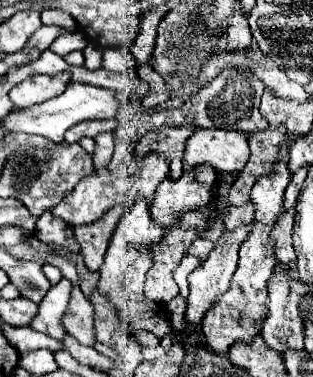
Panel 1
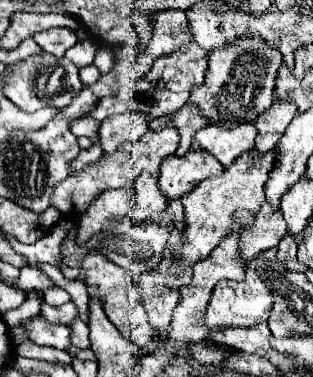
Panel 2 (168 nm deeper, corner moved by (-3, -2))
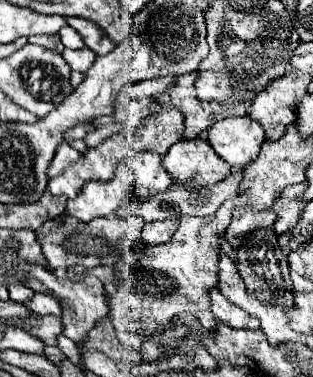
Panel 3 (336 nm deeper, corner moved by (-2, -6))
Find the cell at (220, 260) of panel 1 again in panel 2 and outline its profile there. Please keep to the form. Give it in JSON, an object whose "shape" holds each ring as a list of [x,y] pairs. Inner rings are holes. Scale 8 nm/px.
{"shape":[[[267,203],[255,215],[255,223],[239,235],[239,247],[245,261],[251,261],[263,249],[275,247],[287,233],[287,225],[281,213],[273,211]]]}

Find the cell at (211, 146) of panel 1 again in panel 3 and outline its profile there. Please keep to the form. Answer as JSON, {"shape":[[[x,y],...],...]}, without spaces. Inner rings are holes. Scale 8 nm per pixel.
{"shape":[[[244,115],[214,123],[208,129],[206,139],[226,163],[230,163],[232,167],[246,167],[258,157],[266,135],[258,121]]]}

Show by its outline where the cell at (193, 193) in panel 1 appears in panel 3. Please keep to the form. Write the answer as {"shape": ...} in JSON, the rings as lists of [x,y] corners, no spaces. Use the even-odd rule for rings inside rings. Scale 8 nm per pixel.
{"shape":[[[180,139],[164,155],[164,167],[172,181],[214,185],[230,175],[230,165],[210,149],[206,139]]]}

